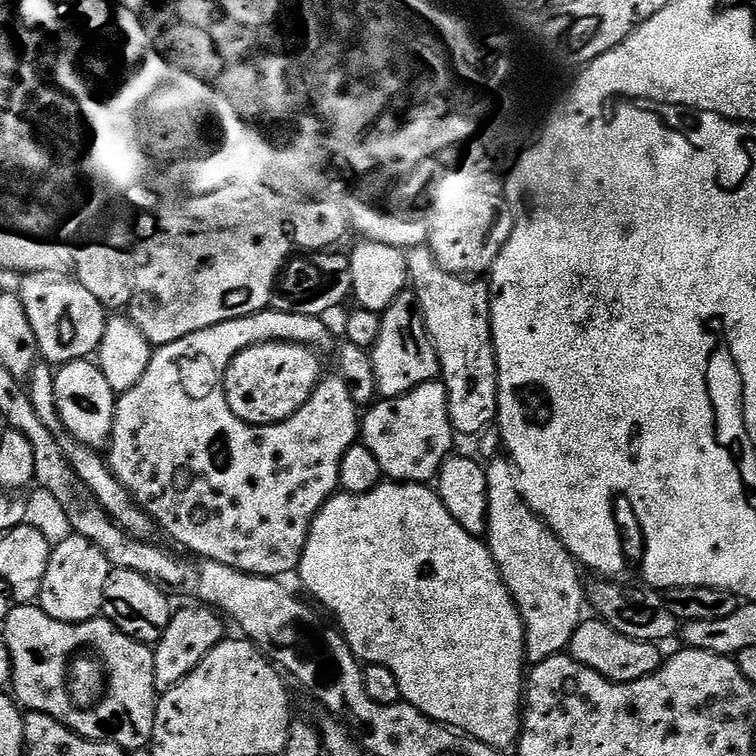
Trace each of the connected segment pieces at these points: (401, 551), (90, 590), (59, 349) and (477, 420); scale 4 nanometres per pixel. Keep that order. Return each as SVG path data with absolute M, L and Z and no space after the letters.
M381 482L371 492L361 494L337 494L324 503L324 509L312 520L312 529L308 531L308 541L304 553L300 555L298 577L304 588L340 623L339 631L350 646L357 660L365 665L377 664L398 678L398 690L403 703L414 706L424 716L455 728L466 736L472 736L478 742L484 742L501 750L511 749L520 738L522 723L522 693L526 687L526 657L524 654L524 623L520 612L508 593L508 587L502 582L498 566L490 554L483 539L462 530L454 522L450 510L440 501L428 484L410 484L407 482Z
M68 534L61 544L52 550L46 566L46 578L42 578L42 590L38 601L40 608L50 618L66 624L81 624L95 620L104 607L106 578L110 571L108 560L86 538Z
M32 278L18 292L34 332L36 351L52 366L74 364L95 357L104 337L105 307L82 282L75 284L68 279L72 278Z
M431 247L411 249L407 253L408 279L411 287L416 287L414 299L424 320L424 328L432 341L436 357L440 363L439 379L448 392L448 421L452 424L453 433L464 436L479 437L493 427L498 416L496 406L496 352L492 348L492 319L488 297L490 288L487 283L473 282L468 278L451 276L436 265Z

